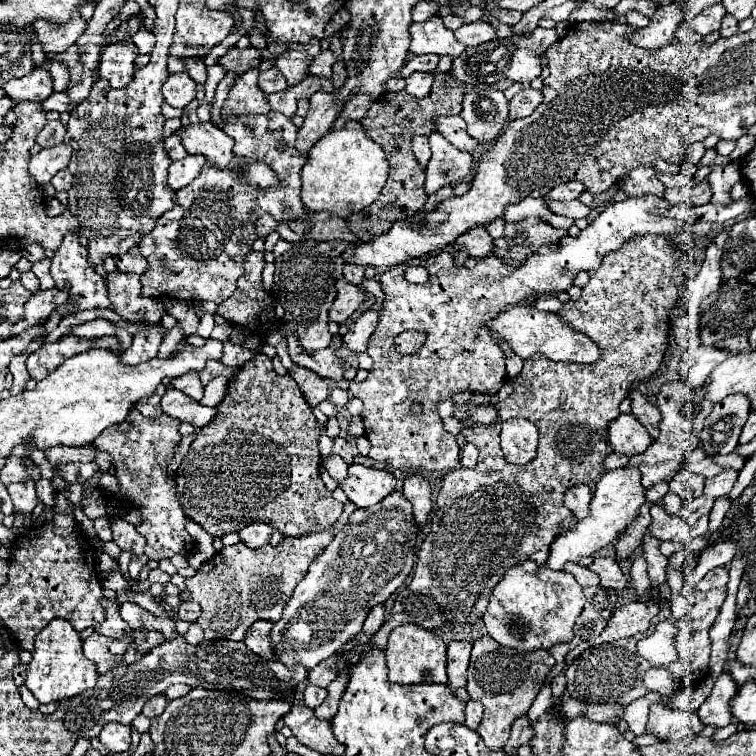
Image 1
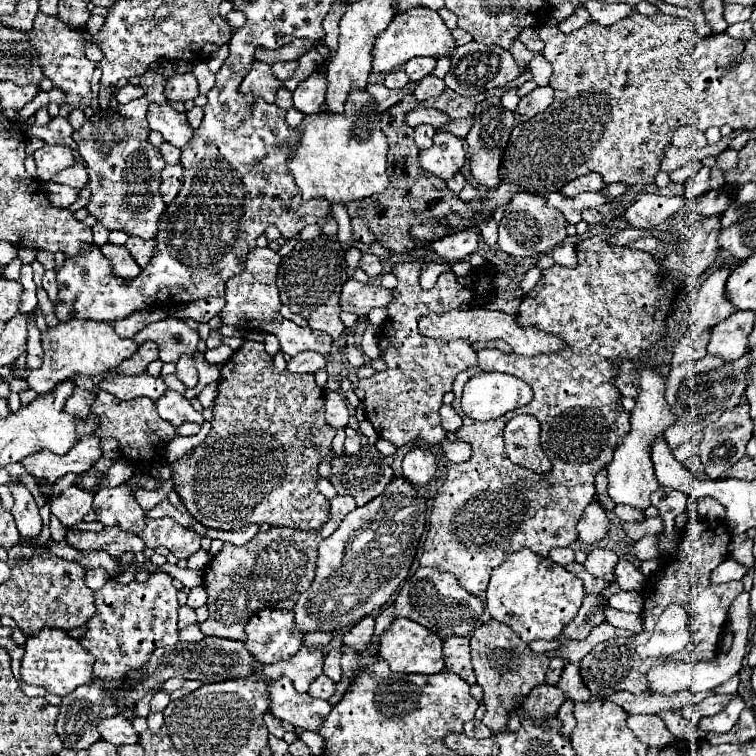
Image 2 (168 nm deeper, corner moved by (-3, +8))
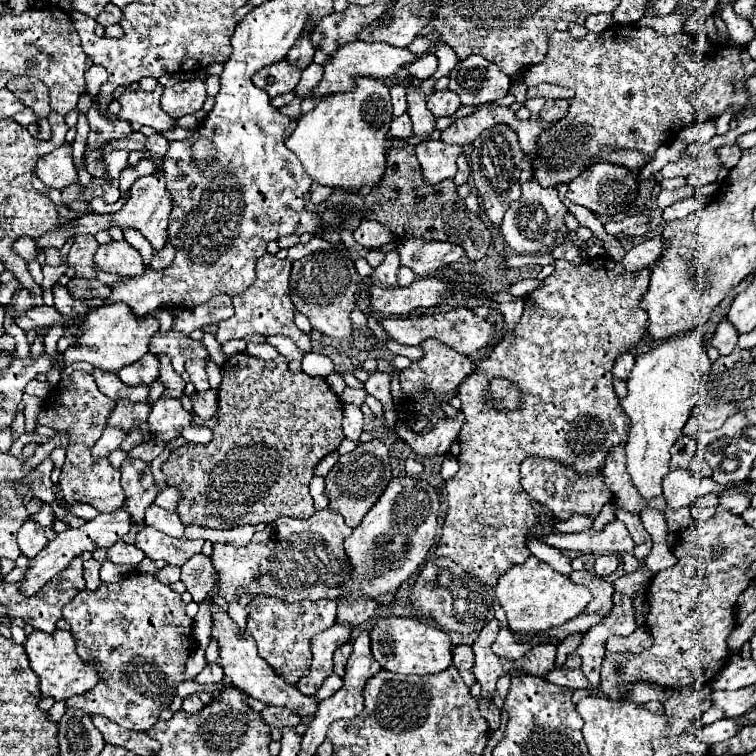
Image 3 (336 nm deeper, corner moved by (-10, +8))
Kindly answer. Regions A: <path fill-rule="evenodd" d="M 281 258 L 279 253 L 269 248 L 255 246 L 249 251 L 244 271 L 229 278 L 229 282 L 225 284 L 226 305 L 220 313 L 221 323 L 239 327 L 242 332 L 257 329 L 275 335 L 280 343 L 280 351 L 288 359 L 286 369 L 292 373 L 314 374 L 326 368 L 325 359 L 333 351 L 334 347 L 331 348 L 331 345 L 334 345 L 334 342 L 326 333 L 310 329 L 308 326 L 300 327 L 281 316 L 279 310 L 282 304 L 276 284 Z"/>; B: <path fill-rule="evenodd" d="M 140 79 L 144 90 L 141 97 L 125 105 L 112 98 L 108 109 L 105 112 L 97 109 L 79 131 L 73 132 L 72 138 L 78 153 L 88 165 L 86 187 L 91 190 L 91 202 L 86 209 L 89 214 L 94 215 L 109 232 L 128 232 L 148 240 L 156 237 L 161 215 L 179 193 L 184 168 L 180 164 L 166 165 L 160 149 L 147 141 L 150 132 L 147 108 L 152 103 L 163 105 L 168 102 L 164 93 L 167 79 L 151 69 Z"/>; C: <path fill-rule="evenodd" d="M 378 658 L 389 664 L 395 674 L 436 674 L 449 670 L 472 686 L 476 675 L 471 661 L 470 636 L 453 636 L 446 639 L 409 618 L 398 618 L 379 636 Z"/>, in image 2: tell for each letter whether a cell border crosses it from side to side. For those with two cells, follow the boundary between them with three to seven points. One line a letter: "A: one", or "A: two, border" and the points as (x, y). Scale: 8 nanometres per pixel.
A: two, border (325, 357), (315, 350), (304, 350), (288, 359)
B: two, border (166, 165), (160, 172), (159, 186), (161, 200), (166, 205)
C: two, border (443, 639), (441, 652), (444, 669)

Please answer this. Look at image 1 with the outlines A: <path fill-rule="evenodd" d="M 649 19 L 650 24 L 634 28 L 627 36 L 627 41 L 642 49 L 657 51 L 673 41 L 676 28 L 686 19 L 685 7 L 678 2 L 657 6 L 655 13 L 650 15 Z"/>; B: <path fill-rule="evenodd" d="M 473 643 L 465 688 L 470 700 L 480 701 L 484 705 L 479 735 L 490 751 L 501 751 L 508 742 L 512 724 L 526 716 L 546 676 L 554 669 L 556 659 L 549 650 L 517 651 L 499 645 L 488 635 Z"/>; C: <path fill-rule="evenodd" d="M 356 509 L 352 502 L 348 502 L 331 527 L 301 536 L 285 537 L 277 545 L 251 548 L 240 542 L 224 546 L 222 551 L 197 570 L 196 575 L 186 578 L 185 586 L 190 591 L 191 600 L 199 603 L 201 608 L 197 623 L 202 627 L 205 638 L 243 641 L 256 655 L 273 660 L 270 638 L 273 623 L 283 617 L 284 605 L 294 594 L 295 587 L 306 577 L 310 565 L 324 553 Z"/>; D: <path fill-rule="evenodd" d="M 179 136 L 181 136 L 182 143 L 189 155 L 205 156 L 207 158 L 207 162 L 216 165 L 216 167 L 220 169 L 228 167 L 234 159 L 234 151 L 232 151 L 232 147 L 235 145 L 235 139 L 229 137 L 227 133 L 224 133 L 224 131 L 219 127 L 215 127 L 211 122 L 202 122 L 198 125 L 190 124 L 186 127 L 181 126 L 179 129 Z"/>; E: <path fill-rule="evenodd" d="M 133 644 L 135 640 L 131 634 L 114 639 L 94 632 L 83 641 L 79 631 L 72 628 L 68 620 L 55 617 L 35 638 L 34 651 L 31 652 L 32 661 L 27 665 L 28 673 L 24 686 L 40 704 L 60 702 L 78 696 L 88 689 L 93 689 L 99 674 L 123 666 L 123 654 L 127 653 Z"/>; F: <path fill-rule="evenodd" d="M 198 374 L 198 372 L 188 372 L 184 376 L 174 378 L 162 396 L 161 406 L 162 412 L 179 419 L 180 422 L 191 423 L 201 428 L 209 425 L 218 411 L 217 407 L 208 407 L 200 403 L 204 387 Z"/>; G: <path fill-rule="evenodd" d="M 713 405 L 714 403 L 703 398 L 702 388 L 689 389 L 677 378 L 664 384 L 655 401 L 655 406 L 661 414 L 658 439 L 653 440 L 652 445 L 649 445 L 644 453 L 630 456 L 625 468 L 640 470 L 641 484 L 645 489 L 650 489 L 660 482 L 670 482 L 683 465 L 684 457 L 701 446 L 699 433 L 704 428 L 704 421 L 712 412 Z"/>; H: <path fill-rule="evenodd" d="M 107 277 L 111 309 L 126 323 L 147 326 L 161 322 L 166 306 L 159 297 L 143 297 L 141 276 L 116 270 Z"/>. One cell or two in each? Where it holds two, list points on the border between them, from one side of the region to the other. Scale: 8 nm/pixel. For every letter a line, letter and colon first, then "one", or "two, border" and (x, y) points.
A: one
B: one
C: two, border (272, 624), (267, 619), (256, 620), (245, 631), (243, 640)
D: one
E: two, border (83, 641), (82, 652), (94, 662), (98, 674)
F: two, border (170, 387), (177, 388), (199, 401)
G: one
H: one

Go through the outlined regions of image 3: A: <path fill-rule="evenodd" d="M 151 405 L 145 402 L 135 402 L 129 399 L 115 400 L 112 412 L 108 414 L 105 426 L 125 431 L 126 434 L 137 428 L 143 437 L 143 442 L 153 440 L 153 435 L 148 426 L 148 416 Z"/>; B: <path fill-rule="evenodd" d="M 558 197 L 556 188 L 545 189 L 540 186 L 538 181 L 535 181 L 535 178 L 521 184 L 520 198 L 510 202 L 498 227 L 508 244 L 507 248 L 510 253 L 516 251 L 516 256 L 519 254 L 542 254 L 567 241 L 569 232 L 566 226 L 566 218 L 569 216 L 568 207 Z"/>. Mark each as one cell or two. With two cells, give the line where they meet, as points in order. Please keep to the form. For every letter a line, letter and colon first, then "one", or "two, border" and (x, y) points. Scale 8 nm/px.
A: one
B: one

